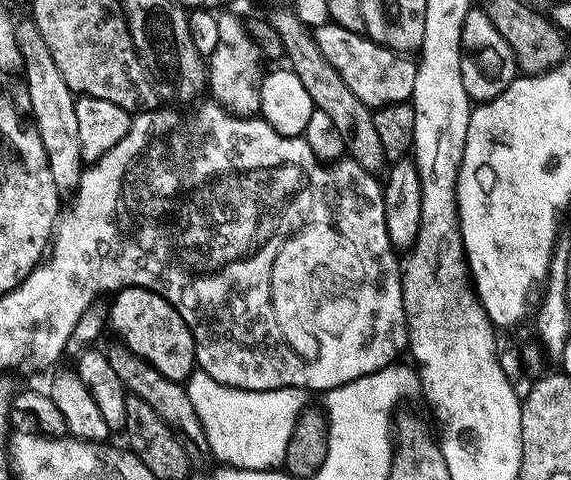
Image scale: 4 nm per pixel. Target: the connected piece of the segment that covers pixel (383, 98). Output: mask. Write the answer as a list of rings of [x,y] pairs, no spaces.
[[[334,24],[320,26],[317,30],[319,47],[325,52],[325,60],[337,68],[341,80],[353,88],[353,96],[367,106],[378,108],[394,102],[407,102],[413,92],[413,80],[417,80],[417,65],[406,53],[391,50],[377,44],[372,38],[346,30]]]

